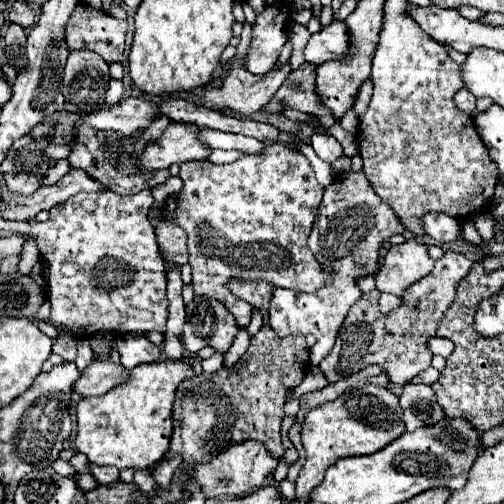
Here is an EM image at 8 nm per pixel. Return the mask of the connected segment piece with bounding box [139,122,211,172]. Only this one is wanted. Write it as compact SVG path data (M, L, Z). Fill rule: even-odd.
M169 124L157 142L149 142L139 156L139 170L151 172L181 164L187 160L205 160L211 154L201 138L197 138L197 126L193 124Z

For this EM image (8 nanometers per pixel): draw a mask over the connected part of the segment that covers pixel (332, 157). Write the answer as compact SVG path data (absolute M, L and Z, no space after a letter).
M313 134L311 146L317 152L317 156L327 164L333 164L343 156L343 146L331 134Z

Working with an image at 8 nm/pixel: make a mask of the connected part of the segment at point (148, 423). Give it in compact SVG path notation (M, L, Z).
M181 360L177 362L157 362L157 364L141 364L129 370L129 378L121 384L117 384L113 390L109 390L103 396L89 396L79 400L77 404L77 438L75 446L77 452L85 454L89 462L97 466L115 466L119 470L123 468L135 468L135 470L145 470L153 466L157 460L163 458L165 450L169 448L169 438L171 438L171 408L173 408L173 398L179 382L187 380L193 376L191 364L185 364Z

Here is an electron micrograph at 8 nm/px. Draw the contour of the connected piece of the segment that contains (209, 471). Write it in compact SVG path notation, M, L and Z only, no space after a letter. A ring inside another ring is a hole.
M247 440L237 446L229 446L225 452L221 452L217 458L213 458L211 464L195 466L189 476L195 476L205 492L207 498L221 498L221 496L241 496L249 494L265 484L267 472L271 472L277 466L277 460L269 456L265 446L257 440Z

